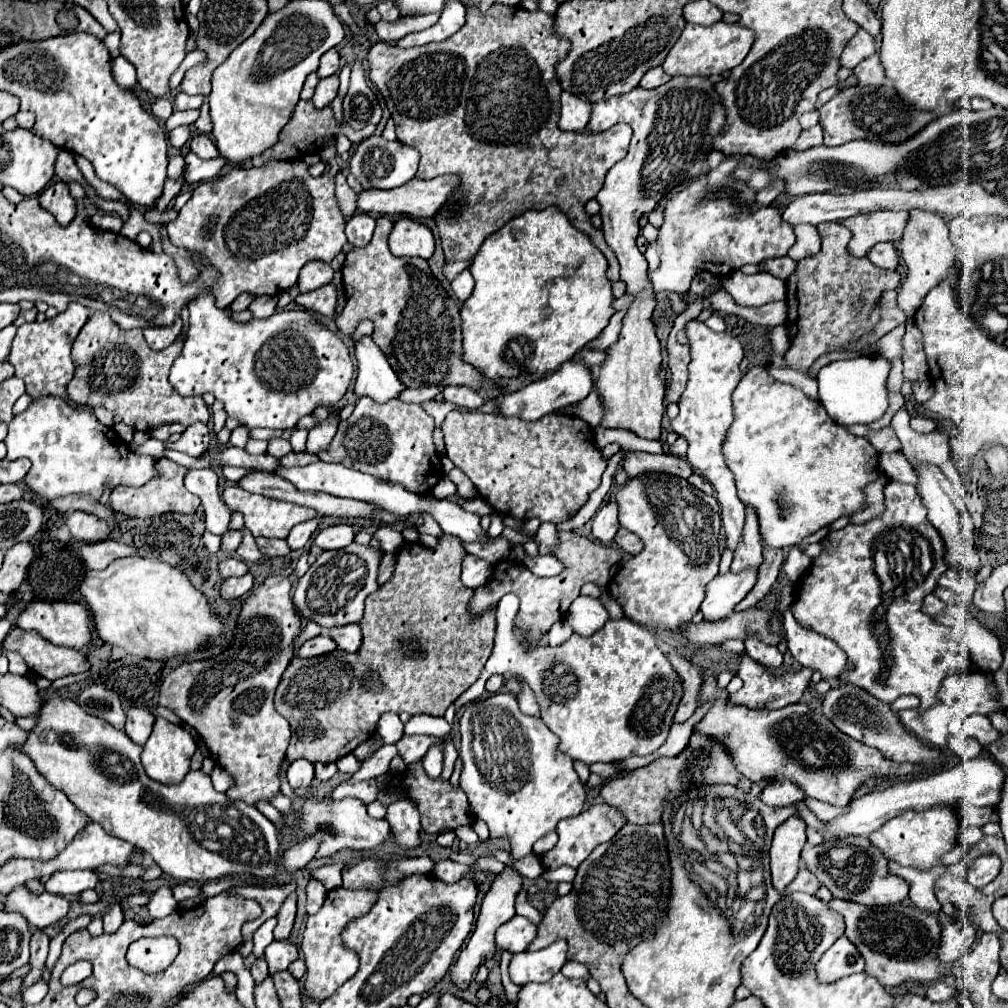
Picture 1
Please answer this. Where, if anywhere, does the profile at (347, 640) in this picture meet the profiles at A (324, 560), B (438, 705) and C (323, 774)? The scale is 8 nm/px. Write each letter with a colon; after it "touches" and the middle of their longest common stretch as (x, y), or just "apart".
A: touches (343, 626)
B: touches (360, 645)
C: apart

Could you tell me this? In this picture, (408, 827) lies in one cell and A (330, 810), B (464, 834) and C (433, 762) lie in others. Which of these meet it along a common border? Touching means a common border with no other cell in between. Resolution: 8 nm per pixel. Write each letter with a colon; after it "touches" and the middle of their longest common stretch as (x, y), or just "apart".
A: touches (389, 827)
B: apart
C: apart

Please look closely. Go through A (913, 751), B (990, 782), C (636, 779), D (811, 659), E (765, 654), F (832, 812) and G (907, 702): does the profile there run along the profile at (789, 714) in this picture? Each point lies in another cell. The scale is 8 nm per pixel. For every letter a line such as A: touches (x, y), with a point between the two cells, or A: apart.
A: touches (865, 744)
B: touches (912, 777)
C: touches (729, 751)
D: apart
E: apart
F: touches (826, 802)
G: apart

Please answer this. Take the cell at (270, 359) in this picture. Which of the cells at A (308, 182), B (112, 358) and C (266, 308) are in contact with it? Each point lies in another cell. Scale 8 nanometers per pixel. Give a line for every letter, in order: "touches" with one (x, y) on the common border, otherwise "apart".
A: touches (215, 302)
B: touches (170, 382)
C: touches (265, 317)

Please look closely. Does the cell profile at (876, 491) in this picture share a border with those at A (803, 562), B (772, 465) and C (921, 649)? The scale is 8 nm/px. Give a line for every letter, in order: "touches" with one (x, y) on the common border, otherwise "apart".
A: apart
B: touches (865, 497)
C: touches (877, 516)

